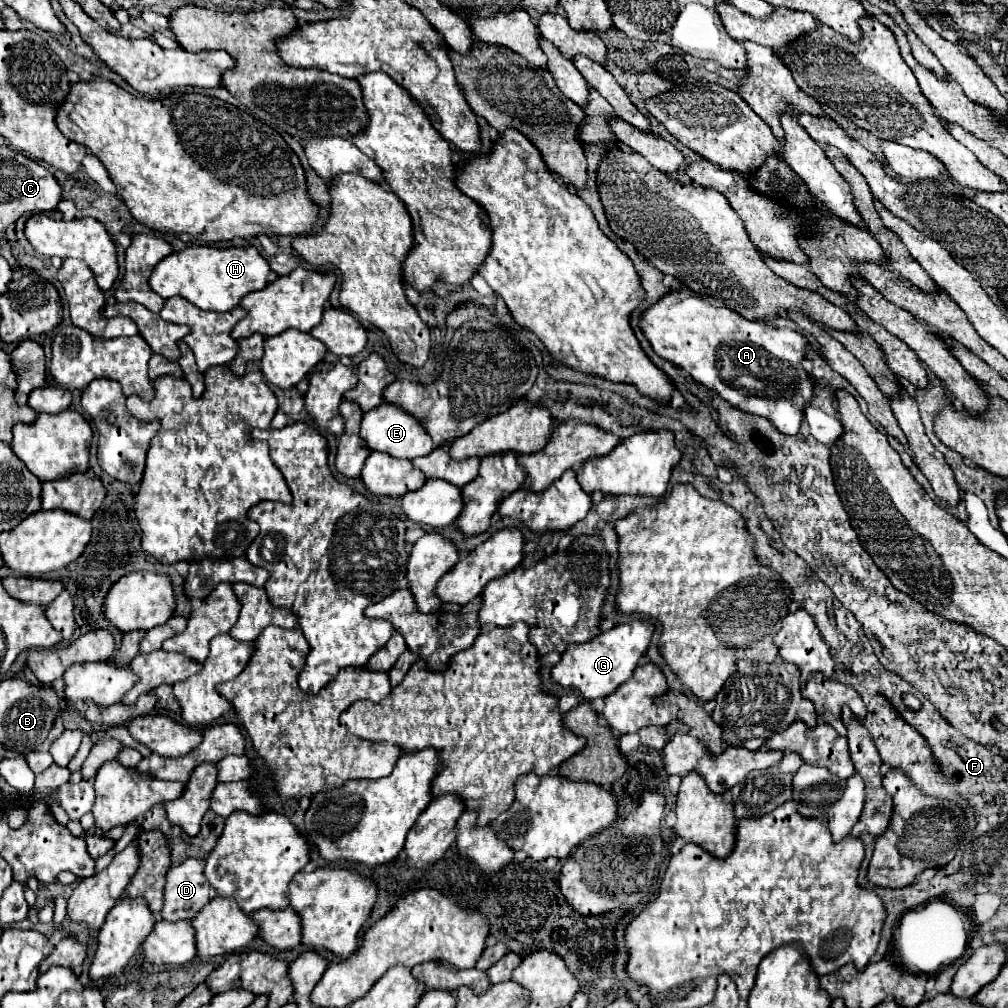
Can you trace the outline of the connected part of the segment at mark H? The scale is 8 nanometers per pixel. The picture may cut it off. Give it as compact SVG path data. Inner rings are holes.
M188 246L180 252L168 254L160 260L150 274L150 288L164 300L172 296L182 296L198 308L228 312L238 306L240 298L248 292L262 290L270 274L268 262L254 248L212 248L212 246Z

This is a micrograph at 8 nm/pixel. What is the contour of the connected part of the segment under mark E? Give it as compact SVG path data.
M382 402L380 406L368 410L360 424L360 438L366 442L370 450L378 450L384 454L390 454L398 460L414 460L418 456L426 456L434 450L434 444L430 436L422 430L422 426L402 408L396 408L394 404Z

